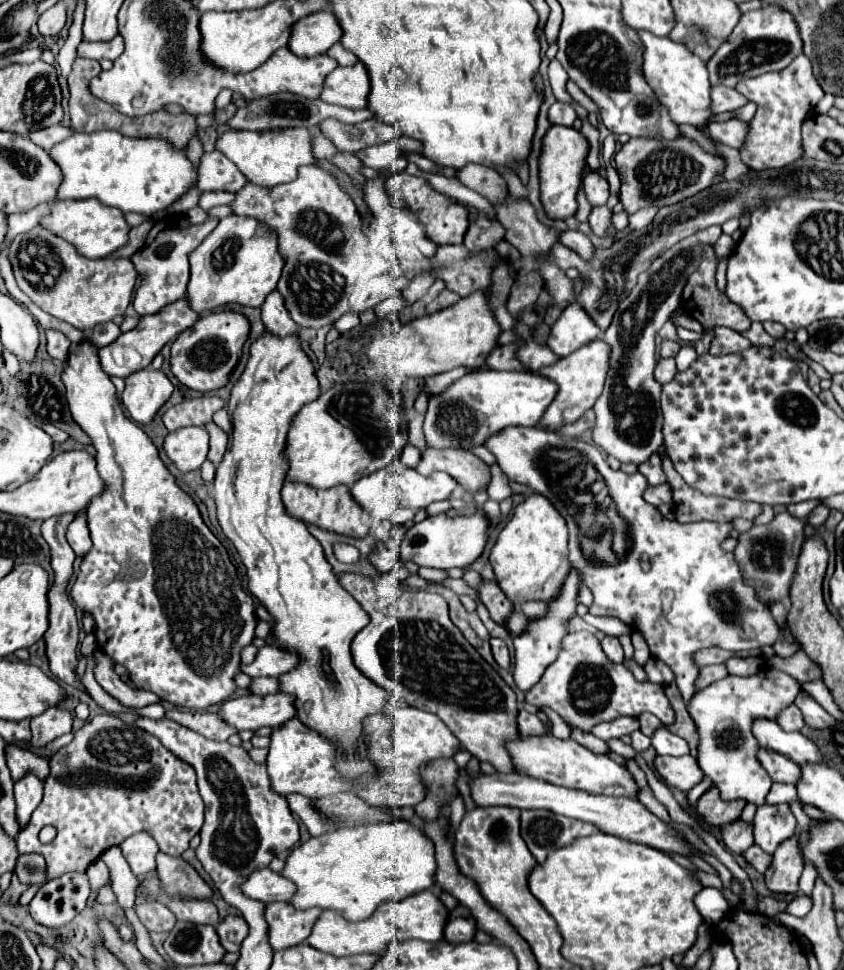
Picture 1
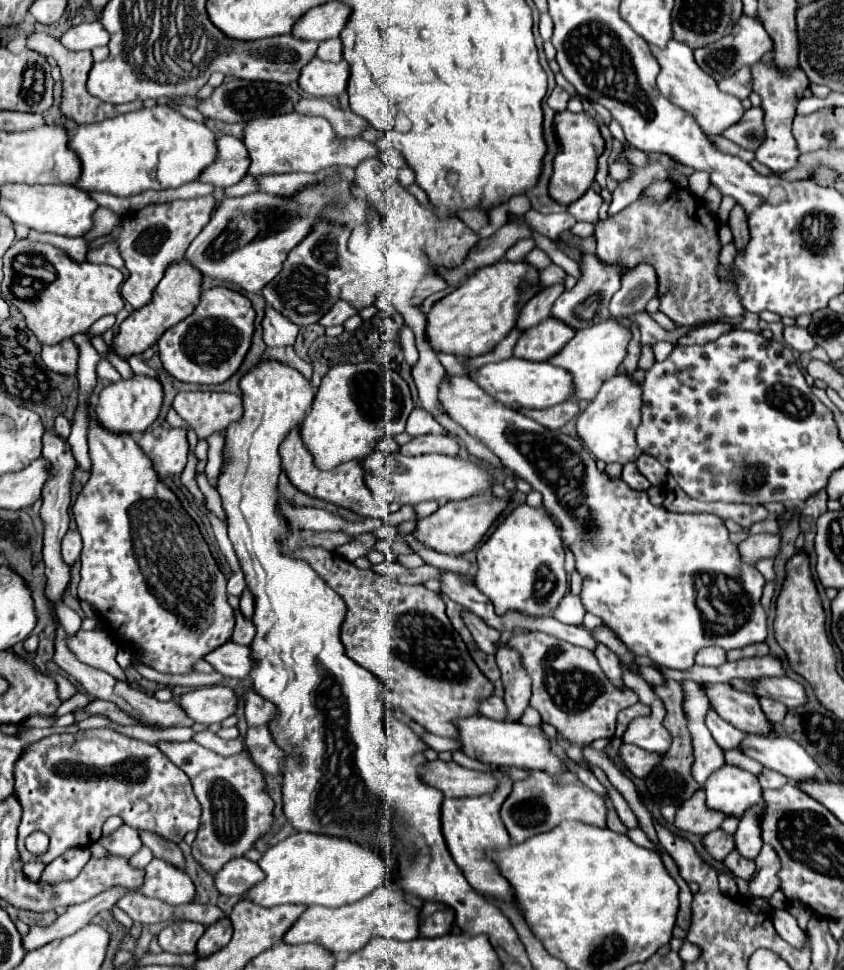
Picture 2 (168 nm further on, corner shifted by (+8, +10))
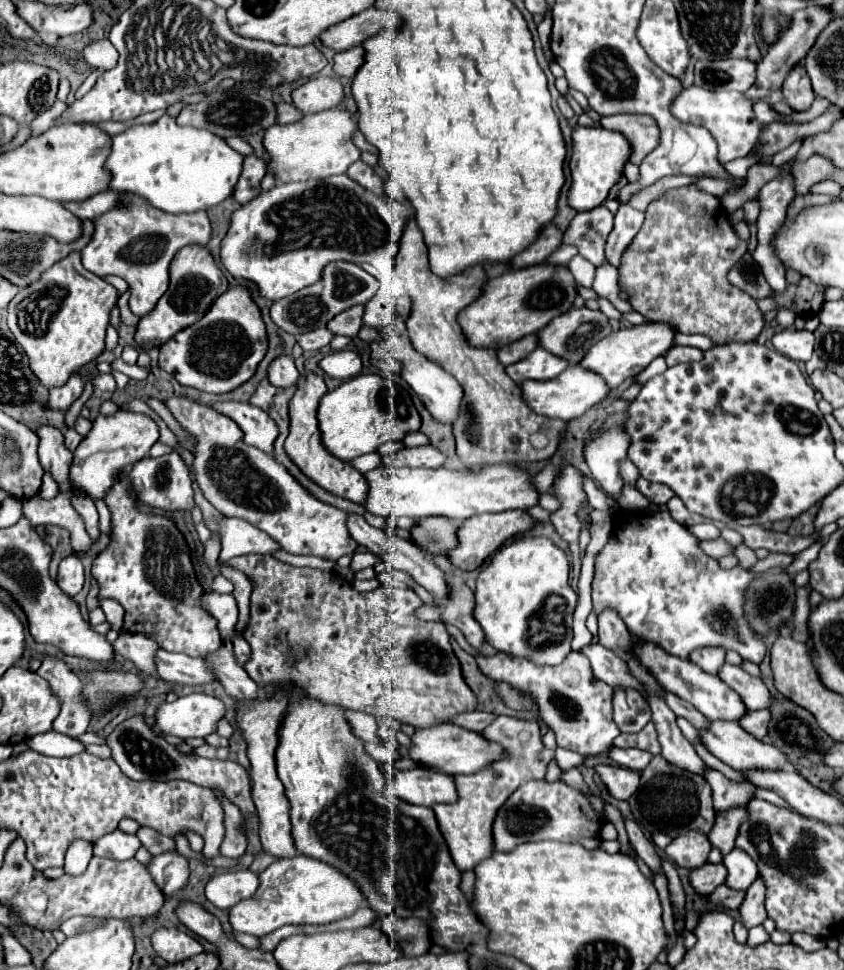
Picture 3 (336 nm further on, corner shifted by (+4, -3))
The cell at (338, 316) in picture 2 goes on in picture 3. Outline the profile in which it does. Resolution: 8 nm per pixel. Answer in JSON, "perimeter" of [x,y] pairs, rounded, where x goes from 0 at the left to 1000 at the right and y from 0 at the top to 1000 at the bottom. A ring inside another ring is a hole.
{"perimeter":[[[377,338],[370,340],[367,344],[355,344],[351,351],[358,357],[358,361],[379,361],[382,357],[389,357],[396,344],[389,338]]]}

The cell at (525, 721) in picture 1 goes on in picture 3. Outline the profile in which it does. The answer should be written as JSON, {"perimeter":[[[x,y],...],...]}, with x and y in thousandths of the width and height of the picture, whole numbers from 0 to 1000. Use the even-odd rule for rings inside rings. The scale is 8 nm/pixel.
{"perimeter":[[[555,734],[555,736],[543,738],[536,744],[543,746],[543,748],[550,748],[550,751],[557,751],[562,755],[571,755],[576,748],[581,748],[585,744],[585,740],[588,738],[581,736],[581,734]]]}

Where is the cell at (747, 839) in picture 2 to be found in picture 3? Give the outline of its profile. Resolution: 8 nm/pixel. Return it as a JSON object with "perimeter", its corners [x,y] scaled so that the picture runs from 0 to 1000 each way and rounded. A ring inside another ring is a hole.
{"perimeter":[[[870,874],[858,882],[858,891],[863,895],[863,905],[860,911],[870,918],[884,918],[893,905],[898,905],[898,895],[896,889],[879,876]]]}

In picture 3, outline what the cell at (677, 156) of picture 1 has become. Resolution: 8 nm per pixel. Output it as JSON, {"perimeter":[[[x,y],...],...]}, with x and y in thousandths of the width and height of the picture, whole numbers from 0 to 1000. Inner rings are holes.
{"perimeter":[[[735,210],[727,223],[727,235],[718,247],[718,268],[732,276],[735,264],[739,256],[749,249],[763,229],[763,219],[746,214],[744,210]]]}

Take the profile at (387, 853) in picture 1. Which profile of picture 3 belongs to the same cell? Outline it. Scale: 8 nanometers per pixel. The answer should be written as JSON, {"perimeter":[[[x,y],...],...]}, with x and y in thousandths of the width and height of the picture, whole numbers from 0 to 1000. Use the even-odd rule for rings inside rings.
{"perimeter":[[[351,880],[346,885],[325,887],[308,901],[308,915],[294,928],[282,930],[273,938],[273,953],[280,961],[313,965],[336,953],[389,953],[419,942],[434,930],[429,918],[400,895]]]}

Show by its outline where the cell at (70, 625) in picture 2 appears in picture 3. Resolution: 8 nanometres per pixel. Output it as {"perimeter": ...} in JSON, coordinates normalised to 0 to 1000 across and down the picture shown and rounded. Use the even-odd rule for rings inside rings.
{"perimeter":[[[83,571],[78,575],[73,575],[71,584],[69,584],[69,598],[66,602],[76,608],[78,614],[88,614],[97,608],[100,602],[100,586],[95,579],[92,571]]]}

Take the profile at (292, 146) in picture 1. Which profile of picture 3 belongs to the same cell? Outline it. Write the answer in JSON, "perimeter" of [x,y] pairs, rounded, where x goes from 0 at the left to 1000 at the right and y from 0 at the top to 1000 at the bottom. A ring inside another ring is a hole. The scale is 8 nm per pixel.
{"perimeter":[[[400,111],[360,120],[348,128],[325,128],[320,134],[315,134],[310,146],[320,161],[315,167],[315,177],[322,179],[329,190],[384,186],[396,179],[408,179],[422,165],[427,165],[427,155],[417,148],[419,134],[422,122],[415,115]]]}

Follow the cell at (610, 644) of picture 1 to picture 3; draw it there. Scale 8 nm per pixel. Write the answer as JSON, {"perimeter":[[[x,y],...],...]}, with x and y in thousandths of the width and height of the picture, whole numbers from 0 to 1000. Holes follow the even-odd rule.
{"perimeter":[[[727,707],[725,730],[735,755],[756,755],[770,744],[770,728],[751,709]]]}

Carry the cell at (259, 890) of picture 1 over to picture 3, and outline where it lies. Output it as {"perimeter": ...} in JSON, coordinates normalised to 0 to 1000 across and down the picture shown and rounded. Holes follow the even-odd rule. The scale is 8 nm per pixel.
{"perimeter":[[[273,897],[254,903],[244,911],[244,926],[261,938],[270,938],[284,928],[296,926],[308,913],[306,901],[299,897]]]}

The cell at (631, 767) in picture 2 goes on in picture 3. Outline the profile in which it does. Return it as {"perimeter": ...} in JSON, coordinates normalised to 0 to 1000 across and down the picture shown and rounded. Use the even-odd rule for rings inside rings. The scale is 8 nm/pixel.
{"perimeter":[[[711,788],[706,790],[706,796],[711,798],[713,806],[720,810],[723,819],[732,825],[744,825],[756,814],[756,804],[758,804],[756,794]]]}

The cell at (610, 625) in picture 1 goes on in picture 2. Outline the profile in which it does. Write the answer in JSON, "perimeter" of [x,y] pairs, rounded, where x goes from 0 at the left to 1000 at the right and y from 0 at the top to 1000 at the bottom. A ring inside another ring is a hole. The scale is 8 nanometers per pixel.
{"perimeter":[[[673,611],[673,613],[664,620],[661,628],[656,630],[656,636],[659,636],[661,640],[666,640],[666,642],[687,644],[687,642],[690,642],[690,636],[692,636],[692,632],[694,632],[694,630],[692,630],[692,624],[690,624],[687,615],[685,615],[685,613]]]}

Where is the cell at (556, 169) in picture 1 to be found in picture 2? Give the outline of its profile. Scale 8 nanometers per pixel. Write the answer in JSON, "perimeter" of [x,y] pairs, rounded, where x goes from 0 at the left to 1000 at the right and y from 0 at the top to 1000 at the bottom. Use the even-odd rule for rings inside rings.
{"perimeter":[[[666,114],[656,123],[659,139],[664,145],[664,156],[656,164],[656,180],[652,185],[652,201],[666,211],[675,211],[687,205],[704,189],[704,180],[709,174],[709,162],[716,156],[716,141],[709,133],[709,127],[694,116],[675,116]]]}

